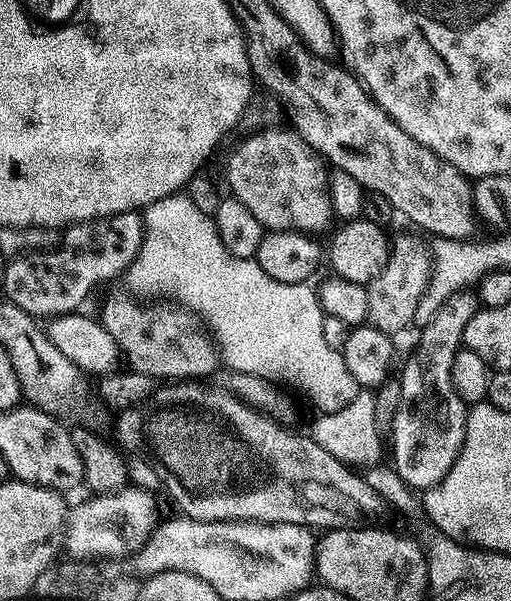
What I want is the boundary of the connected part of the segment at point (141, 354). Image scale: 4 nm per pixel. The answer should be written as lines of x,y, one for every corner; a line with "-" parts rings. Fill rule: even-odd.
130,295
108,296
102,303
102,315
100,314
102,328
118,346
121,358
129,370
155,381
202,381
205,380
205,375
212,374
220,367
220,350
214,336
189,307
183,307
177,301
141,303
140,300
133,299
138,297

